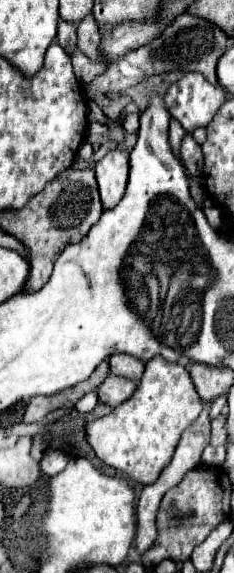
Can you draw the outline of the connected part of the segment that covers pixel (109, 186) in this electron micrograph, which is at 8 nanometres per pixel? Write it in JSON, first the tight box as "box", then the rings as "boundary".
{"box":[95,148,129,208],"boundary":[[[119,148],[109,150],[103,160],[95,164],[95,174],[103,206],[113,208],[125,194],[129,174],[129,152]]]}

